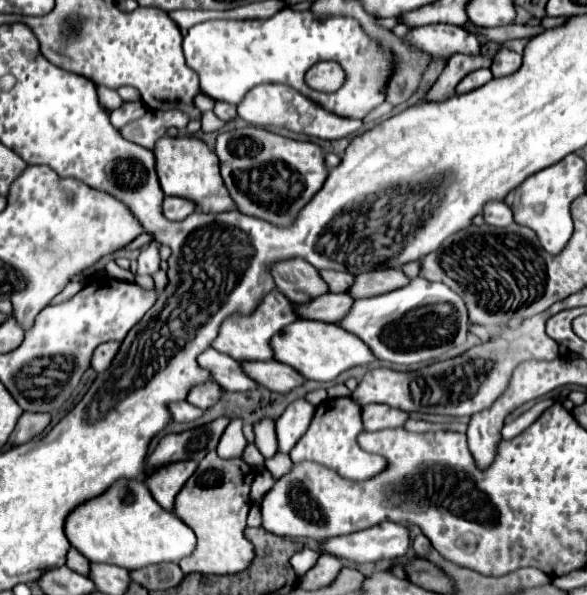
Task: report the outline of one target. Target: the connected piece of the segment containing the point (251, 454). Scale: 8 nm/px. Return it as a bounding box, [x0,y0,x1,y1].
[241,444,265,470]

